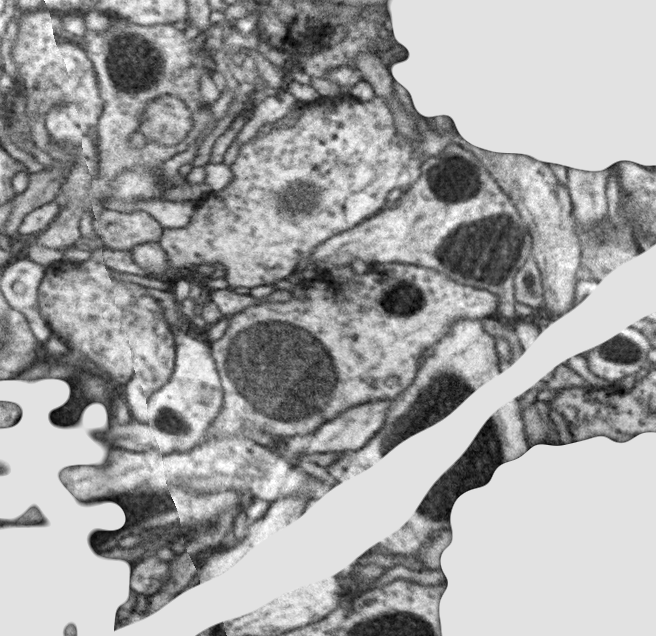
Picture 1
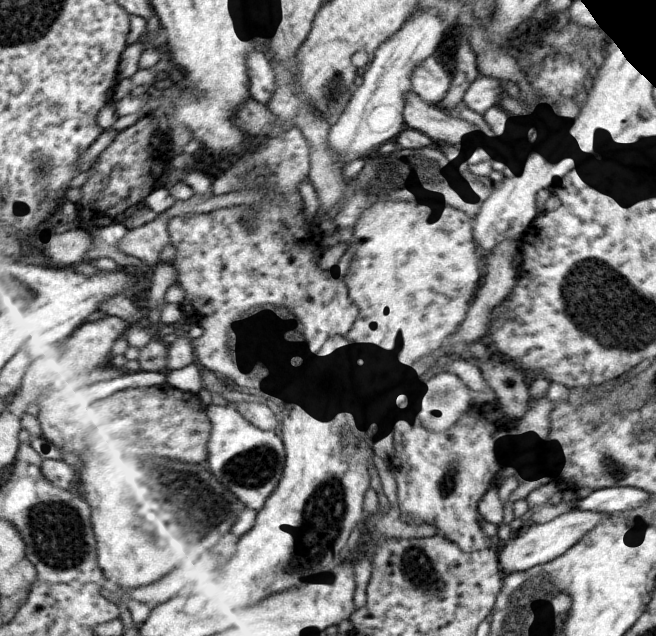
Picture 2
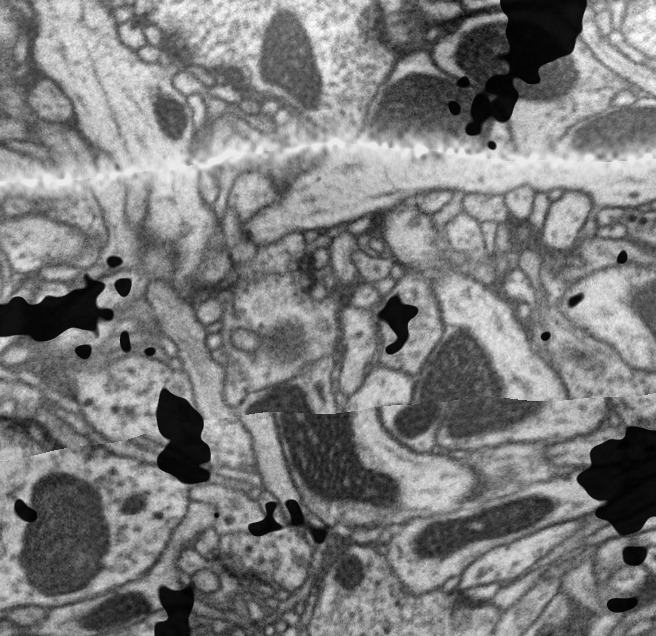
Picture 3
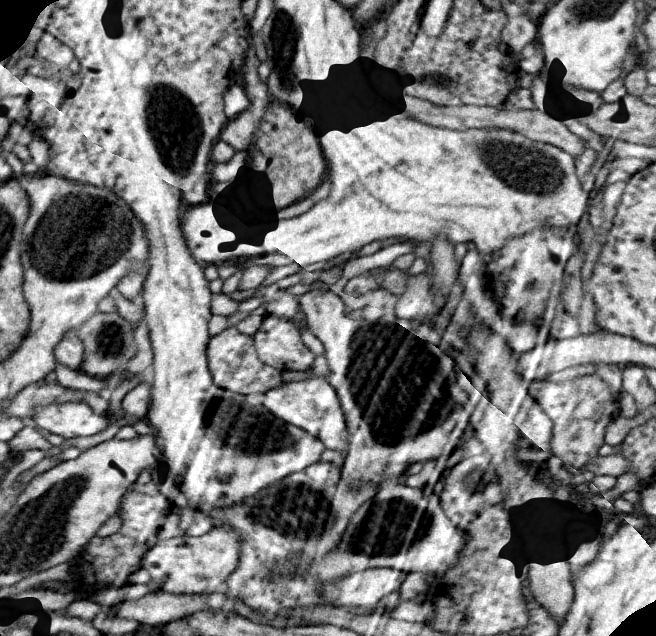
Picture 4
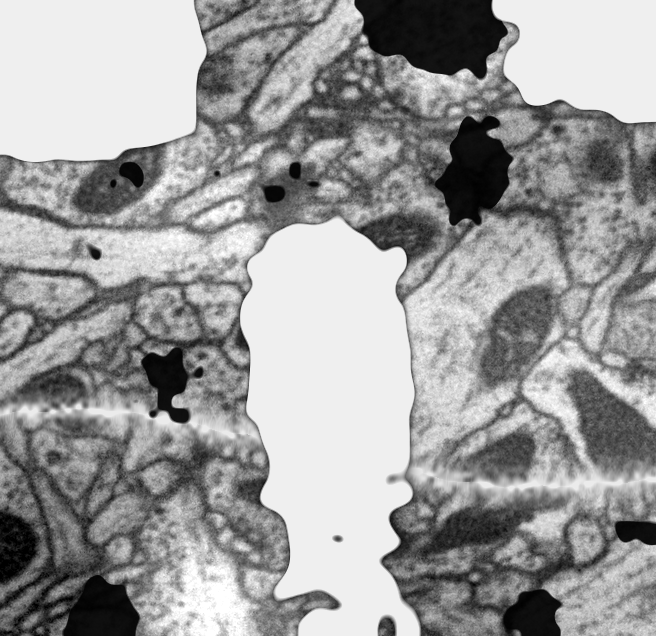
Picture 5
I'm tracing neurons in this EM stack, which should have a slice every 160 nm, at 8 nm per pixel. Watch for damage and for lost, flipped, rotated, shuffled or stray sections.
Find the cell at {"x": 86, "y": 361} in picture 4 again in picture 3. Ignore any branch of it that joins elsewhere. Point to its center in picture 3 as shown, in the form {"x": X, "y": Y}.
{"x": 484, "y": 208}

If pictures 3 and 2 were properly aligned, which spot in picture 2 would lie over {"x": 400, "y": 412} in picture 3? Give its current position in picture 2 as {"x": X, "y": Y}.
{"x": 264, "y": 453}

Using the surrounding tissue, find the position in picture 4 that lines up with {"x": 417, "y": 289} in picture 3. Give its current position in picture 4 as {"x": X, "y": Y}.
{"x": 211, "y": 342}

